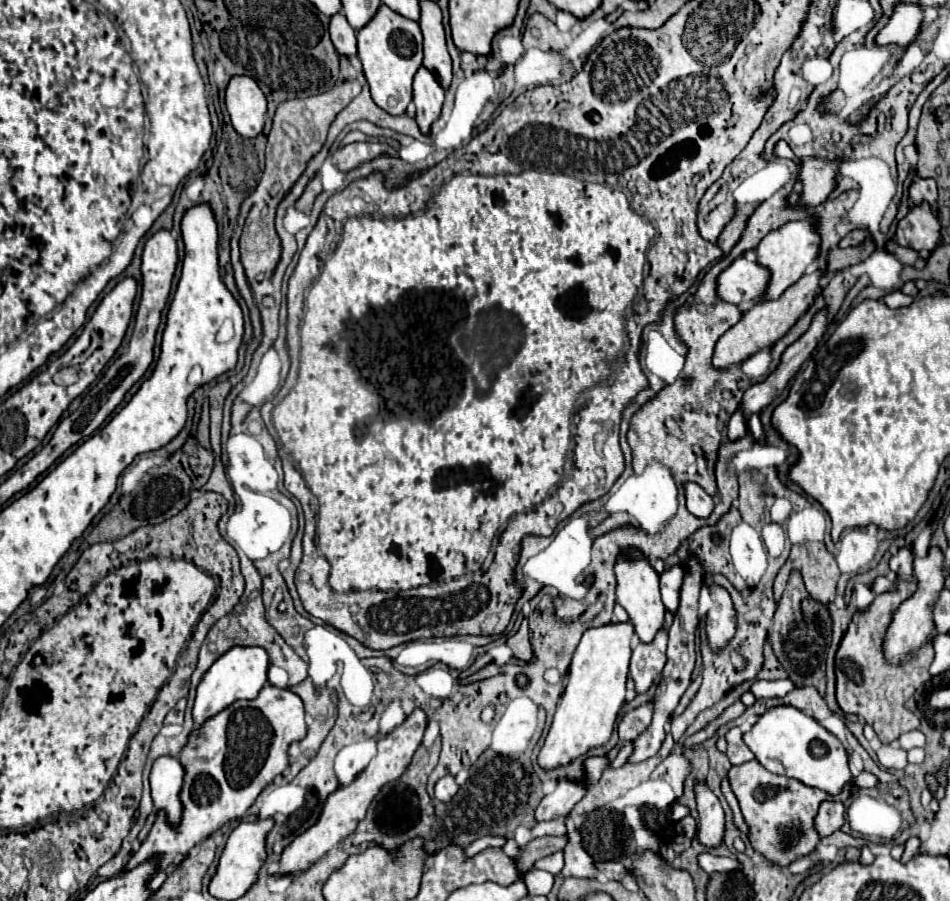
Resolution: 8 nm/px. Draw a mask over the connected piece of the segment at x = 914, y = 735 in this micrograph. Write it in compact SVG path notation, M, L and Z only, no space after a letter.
M911 730L911 732L901 734L897 742L899 742L899 746L901 746L903 750L911 750L911 748L915 748L915 746L923 748L923 746L925 746L925 736L923 736L919 730Z

